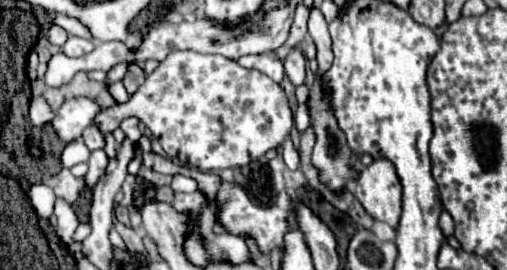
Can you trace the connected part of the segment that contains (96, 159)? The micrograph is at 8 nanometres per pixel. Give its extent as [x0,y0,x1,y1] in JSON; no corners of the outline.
[86,149,108,187]

